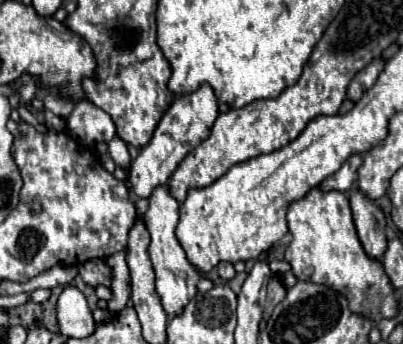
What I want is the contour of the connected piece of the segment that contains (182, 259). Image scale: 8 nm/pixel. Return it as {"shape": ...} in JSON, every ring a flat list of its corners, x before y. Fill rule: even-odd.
{"shape":[[158,186,152,196,150,196,150,208,144,216,144,224,150,232,150,246,148,246,148,254,156,272,156,292,160,296,162,308,164,312,174,318,182,314,182,308,186,308,186,304,194,298,196,294,196,282,200,280,200,274,196,272,196,268,186,260,186,254,182,252,182,246,178,244,176,236,174,236,174,228,178,224,178,202,174,200,174,196,170,194,170,188]]}

